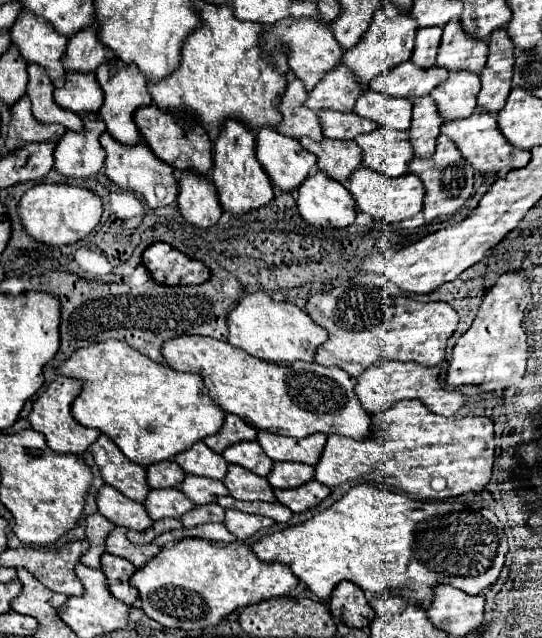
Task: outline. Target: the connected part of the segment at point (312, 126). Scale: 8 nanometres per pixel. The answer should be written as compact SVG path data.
M291 78L285 94L279 98L279 104L277 104L277 110L283 114L283 124L277 128L277 132L297 140L307 136L319 142L323 138L323 132L321 132L317 114L303 106L305 96L307 94L303 84L297 78Z

